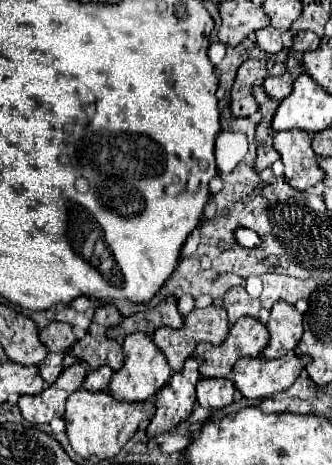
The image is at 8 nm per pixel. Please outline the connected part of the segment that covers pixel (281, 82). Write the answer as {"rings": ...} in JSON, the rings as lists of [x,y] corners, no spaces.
{"rings":[[[291,51],[289,61],[287,61],[287,71],[283,75],[279,75],[279,77],[267,77],[265,83],[263,83],[265,85],[265,91],[269,91],[269,95],[273,99],[283,101],[291,93],[293,81],[299,77],[299,73],[301,73],[301,63],[295,61],[293,51]]]}

